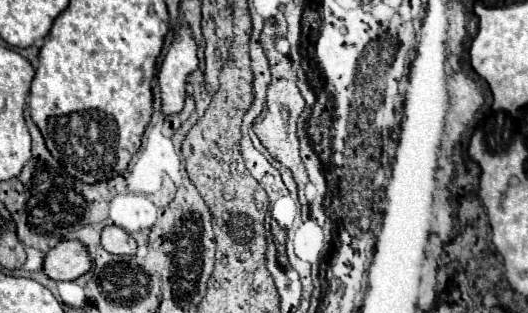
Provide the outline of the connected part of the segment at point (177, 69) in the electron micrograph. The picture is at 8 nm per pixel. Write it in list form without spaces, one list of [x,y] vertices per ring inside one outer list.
[[[182,27],[180,39],[170,45],[162,67],[158,71],[158,83],[162,93],[162,113],[176,115],[184,107],[186,77],[198,67],[196,43],[190,37],[190,29]]]

